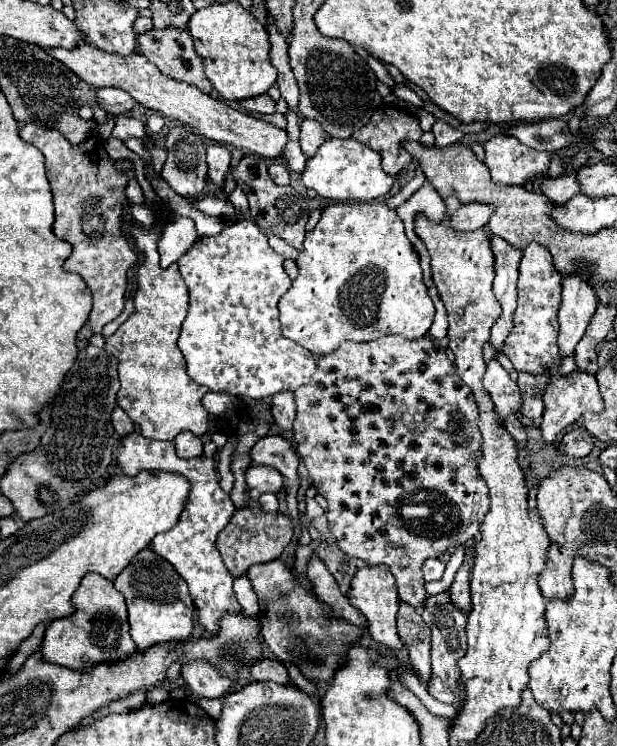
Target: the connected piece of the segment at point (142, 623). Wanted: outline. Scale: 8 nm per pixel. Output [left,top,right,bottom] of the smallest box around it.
[114,547,194,649]

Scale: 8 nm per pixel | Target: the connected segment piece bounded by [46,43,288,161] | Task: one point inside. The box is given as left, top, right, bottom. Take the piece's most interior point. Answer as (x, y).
(136, 75)

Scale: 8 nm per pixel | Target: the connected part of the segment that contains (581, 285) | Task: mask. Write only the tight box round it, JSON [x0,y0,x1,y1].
[558,269,598,357]

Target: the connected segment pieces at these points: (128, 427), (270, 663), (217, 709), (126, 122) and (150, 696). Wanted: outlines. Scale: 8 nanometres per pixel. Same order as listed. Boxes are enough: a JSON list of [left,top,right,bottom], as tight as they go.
[[112,407,134,437],[252,659,290,685],[200,697,224,719],[112,115,146,141],[146,687,170,705]]

